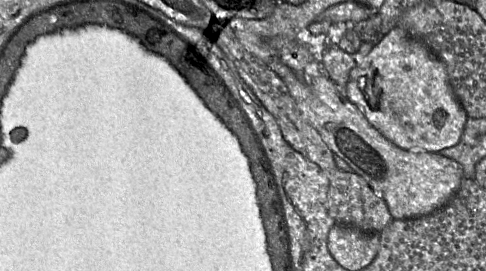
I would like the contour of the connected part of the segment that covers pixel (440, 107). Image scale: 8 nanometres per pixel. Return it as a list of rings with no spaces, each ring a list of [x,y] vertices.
[[[396,26],[372,49],[360,65],[351,70],[344,90],[368,122],[396,146],[410,151],[438,153],[459,143],[468,115],[450,84],[446,66],[421,40]]]

